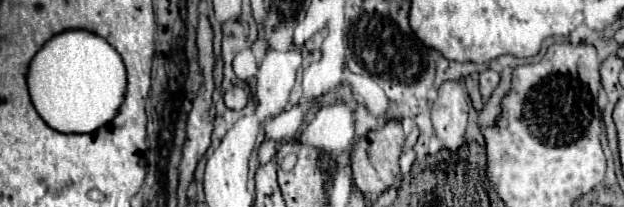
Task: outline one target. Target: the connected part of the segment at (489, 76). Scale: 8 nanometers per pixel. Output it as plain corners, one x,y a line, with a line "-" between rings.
487,69
487,71
481,73
481,77
479,77
479,85
481,85
483,101
489,99
491,91
497,87
497,83
499,83
499,73
495,73
495,71
491,71
491,69

